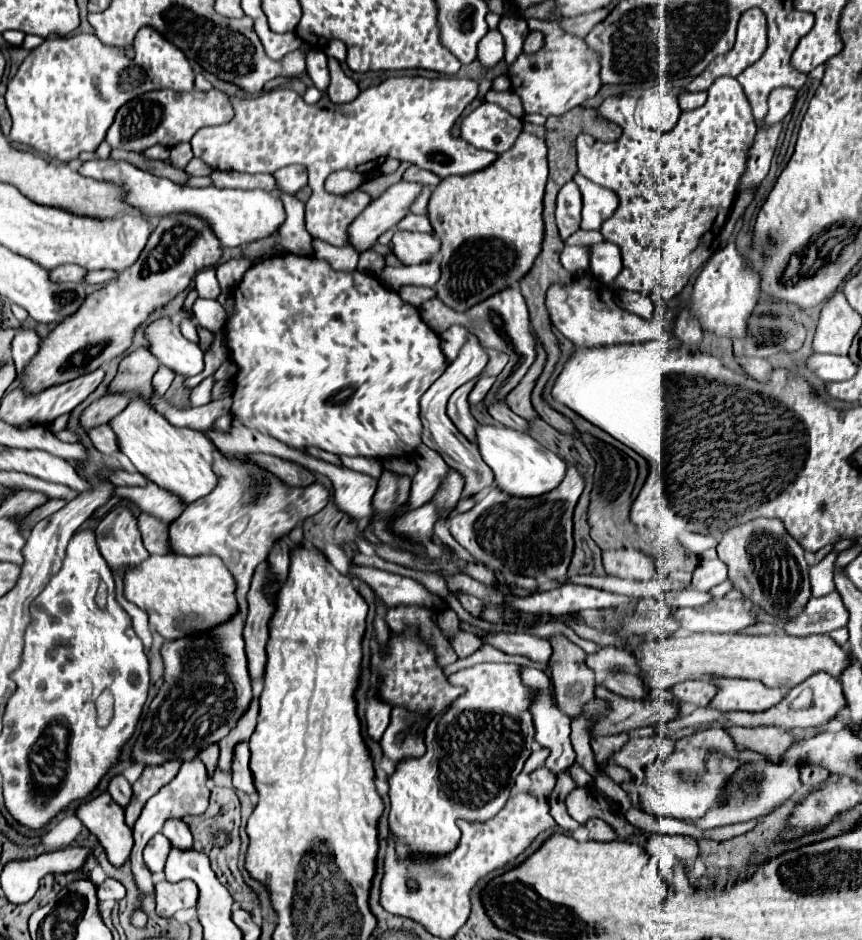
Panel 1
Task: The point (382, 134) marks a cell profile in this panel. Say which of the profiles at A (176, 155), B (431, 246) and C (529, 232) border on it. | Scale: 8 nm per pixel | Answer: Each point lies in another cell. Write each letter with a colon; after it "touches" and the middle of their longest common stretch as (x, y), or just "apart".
A: touches (191, 149)
B: apart
C: touches (471, 173)

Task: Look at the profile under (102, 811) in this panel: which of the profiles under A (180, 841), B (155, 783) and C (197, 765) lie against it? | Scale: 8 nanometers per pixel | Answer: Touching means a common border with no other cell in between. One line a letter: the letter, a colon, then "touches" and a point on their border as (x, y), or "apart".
A: apart
B: touches (125, 820)
C: touches (133, 844)

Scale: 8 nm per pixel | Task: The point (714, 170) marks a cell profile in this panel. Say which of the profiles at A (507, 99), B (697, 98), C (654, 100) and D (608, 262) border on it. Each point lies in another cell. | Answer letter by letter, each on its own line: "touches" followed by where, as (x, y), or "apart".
A: apart
B: touches (697, 108)
C: touches (670, 129)
D: touches (621, 258)

